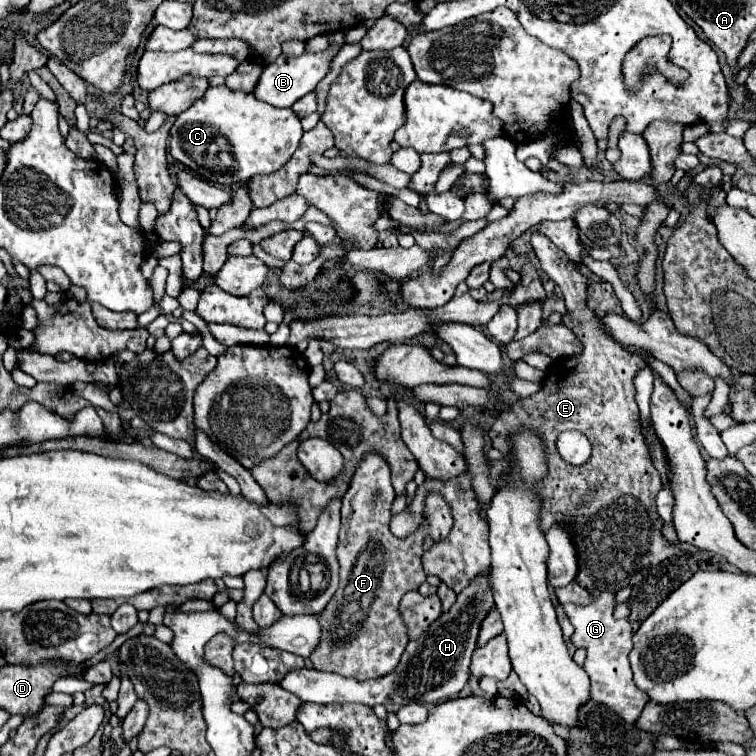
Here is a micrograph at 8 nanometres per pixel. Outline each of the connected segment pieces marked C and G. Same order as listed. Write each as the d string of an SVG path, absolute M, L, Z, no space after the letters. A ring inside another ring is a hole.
M221 85L209 87L193 107L177 117L169 145L175 161L207 181L217 185L245 185L255 175L279 171L295 153L301 135L301 121L291 109L265 105L265 101L259 101L255 95ZM221 155L225 155L225 161ZM225 165L227 173L223 171Z
M589 589L593 603L589 605L577 605L577 603L565 603L563 609L571 619L571 625L575 627L575 633L571 635L571 643L575 649L585 649L587 659L583 669L591 677L591 697L593 701L605 705L607 709L613 709L625 723L635 723L641 715L643 707L649 701L649 695L635 687L631 679L631 667L629 667L629 651L631 651L631 623L629 619L615 619L613 607L615 607L615 593Z

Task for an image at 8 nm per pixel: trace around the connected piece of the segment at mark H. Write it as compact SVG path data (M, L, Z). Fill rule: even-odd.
M489 571L479 573L459 595L455 605L447 611L441 613L427 629L425 633L425 641L421 641L421 637L417 641L409 641L399 665L395 667L395 671L379 677L379 679L367 679L367 681L357 681L351 677L341 677L337 673L317 673L317 669L299 669L297 673L289 673L289 677L285 677L285 681L281 681L281 687L293 695L297 695L301 701L305 703L363 703L367 707L375 707L375 705L387 705L389 701L395 701L397 705L409 705L409 703L419 703L419 705L433 705L445 699L455 697L469 681L469 665L471 665L471 653L477 647L477 635L481 629L483 619L487 617L489 609L495 607L493 601L493 593L489 587Z

